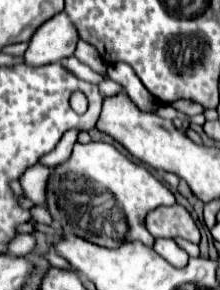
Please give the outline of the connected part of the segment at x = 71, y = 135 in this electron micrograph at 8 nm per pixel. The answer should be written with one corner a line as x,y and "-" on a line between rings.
77,128
67,130
63,134
63,138
59,140
59,144
47,156
43,156
41,164
49,166
49,168
57,168
59,164
63,164
71,156
71,152
73,152
73,144
77,142
77,136
79,136
79,130

